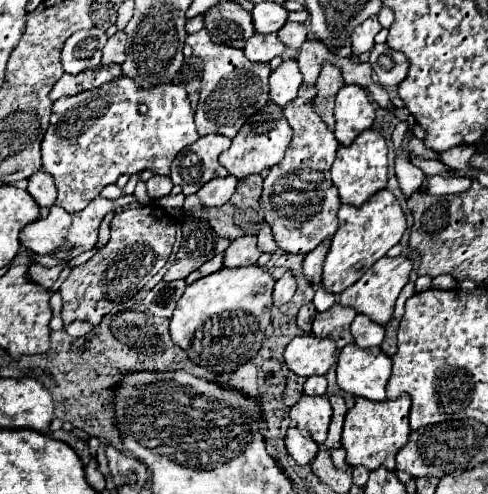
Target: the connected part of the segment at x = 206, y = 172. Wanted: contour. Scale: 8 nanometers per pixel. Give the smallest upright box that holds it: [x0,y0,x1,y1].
[170,134,230,194]

